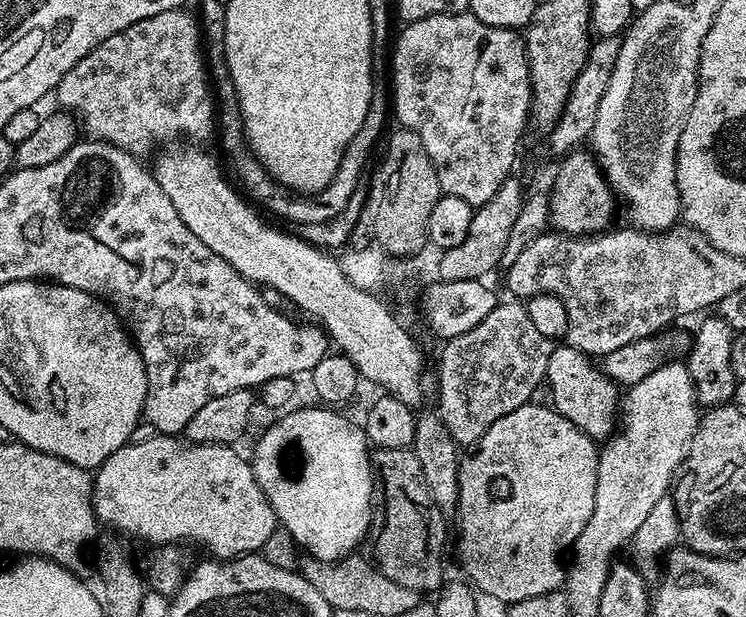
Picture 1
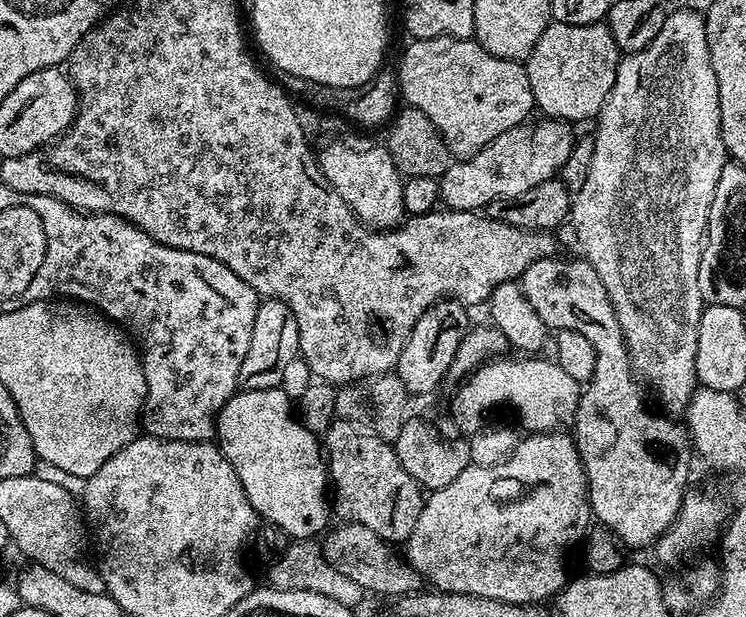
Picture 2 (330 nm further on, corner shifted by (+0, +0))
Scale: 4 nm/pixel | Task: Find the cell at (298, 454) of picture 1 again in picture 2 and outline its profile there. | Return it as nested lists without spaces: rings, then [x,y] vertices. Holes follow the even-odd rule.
[[[283,388],[237,391],[224,403],[216,418],[214,440],[220,453],[228,459],[230,466],[234,466],[242,482],[242,490],[246,490],[246,498],[261,521],[286,530],[289,538],[316,538],[329,527],[330,496],[324,491],[329,491],[330,477],[322,455],[322,444],[317,433],[306,430],[294,415],[293,401]]]

